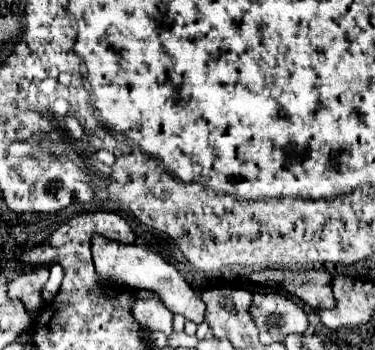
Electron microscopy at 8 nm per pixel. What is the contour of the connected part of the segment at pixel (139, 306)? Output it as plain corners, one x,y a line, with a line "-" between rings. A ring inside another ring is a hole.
137,298
133,316
145,330
161,330
165,334
173,332
173,314
157,298

